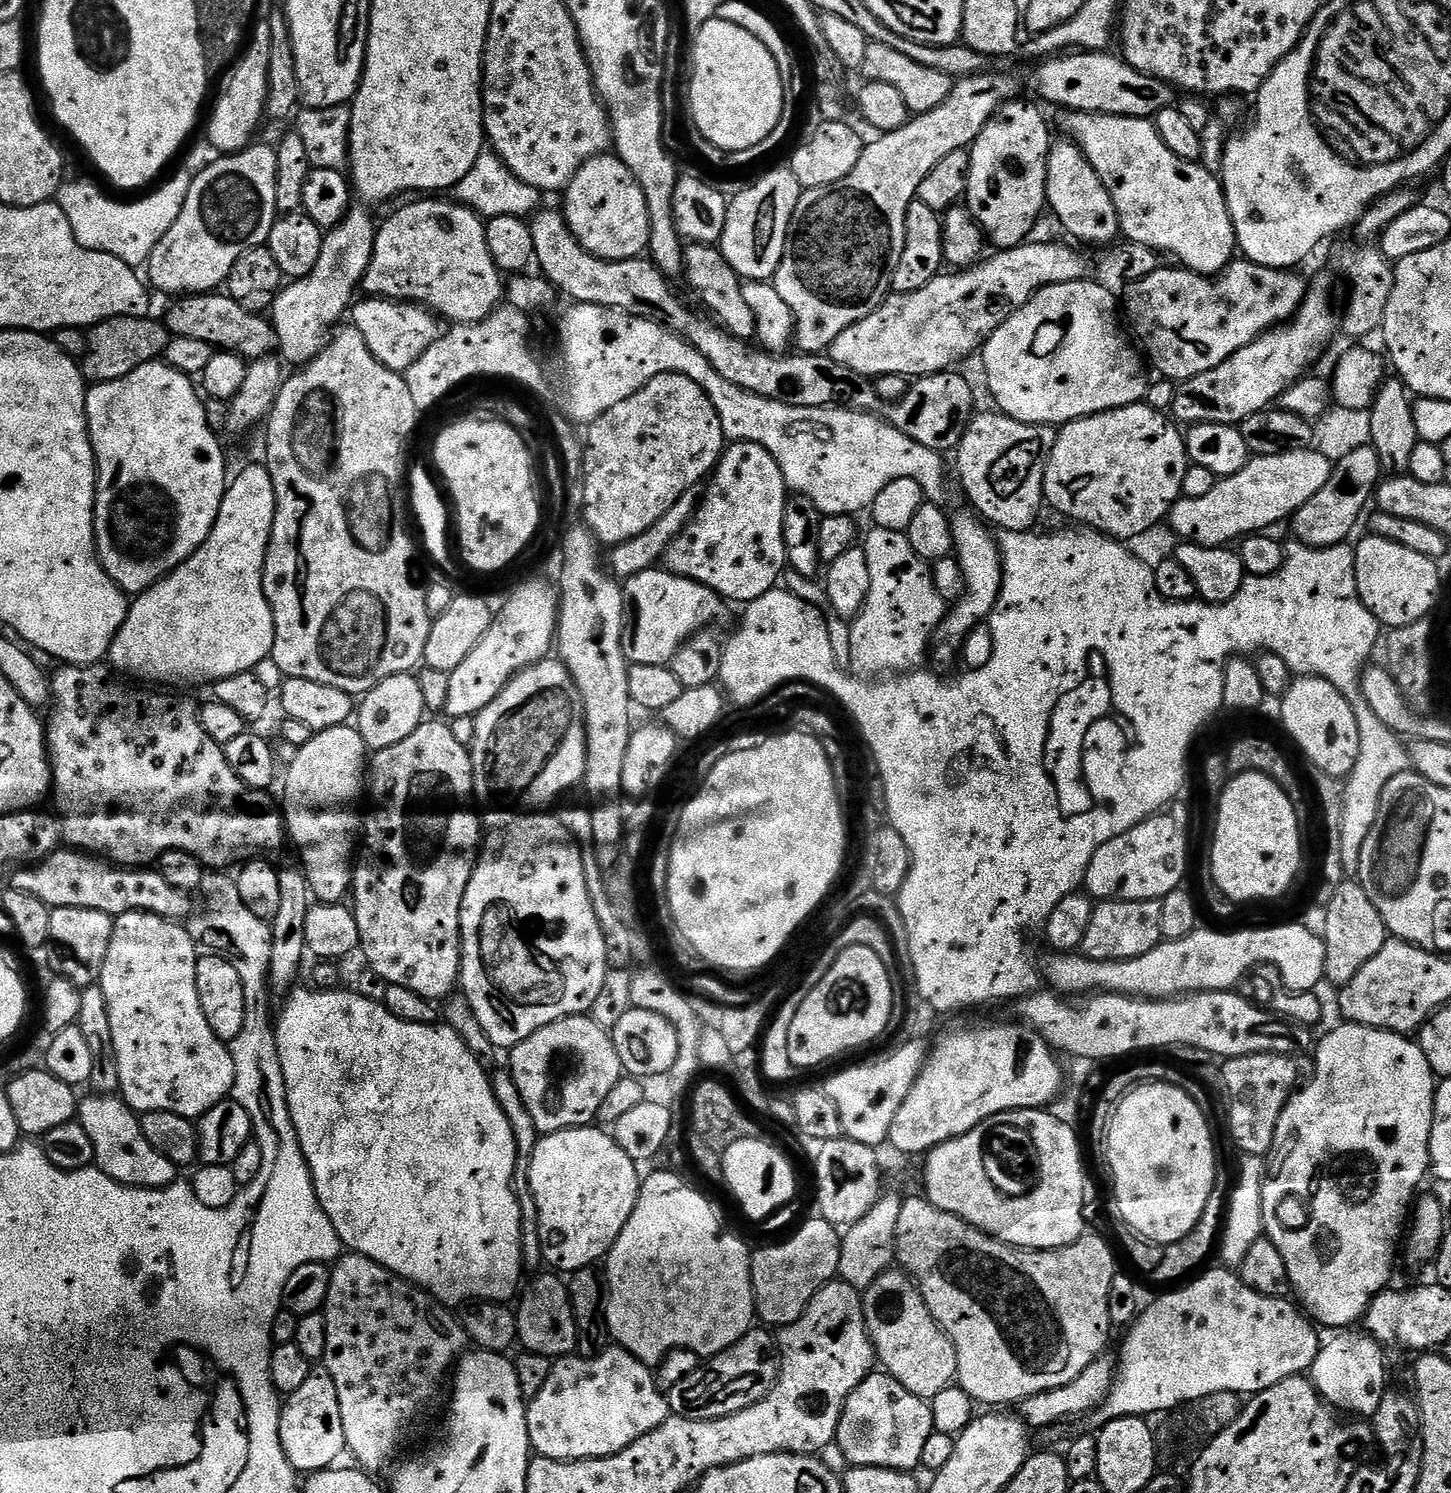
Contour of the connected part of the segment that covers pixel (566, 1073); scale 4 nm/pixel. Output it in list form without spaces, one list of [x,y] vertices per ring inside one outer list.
[[[591,1015],[567,1016],[523,1040],[511,1049],[512,1065],[510,1071],[514,1082],[518,1082],[518,1090],[522,1094],[522,1102],[526,1102],[526,1110],[530,1110],[530,1118],[534,1118],[537,1133],[561,1132],[567,1128],[582,1128],[596,1120],[598,1106],[610,1094],[614,1082],[622,1075],[618,1050],[614,1050],[614,1042],[607,1027],[603,1028]]]

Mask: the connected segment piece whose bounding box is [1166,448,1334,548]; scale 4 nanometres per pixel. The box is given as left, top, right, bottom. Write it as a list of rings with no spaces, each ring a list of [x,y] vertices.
[[[1312,448],[1273,456],[1252,456],[1238,474],[1217,479],[1210,494],[1203,498],[1184,496],[1177,500],[1166,517],[1166,524],[1184,542],[1204,544],[1208,548],[1231,545],[1245,536],[1271,529],[1268,527],[1279,520],[1287,521],[1295,516],[1302,505],[1326,486],[1333,467],[1333,461]]]

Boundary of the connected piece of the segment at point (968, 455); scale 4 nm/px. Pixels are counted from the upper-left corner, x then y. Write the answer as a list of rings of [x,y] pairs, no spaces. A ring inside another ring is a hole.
[[[999,410],[991,411],[973,415],[969,420],[964,437],[954,449],[956,472],[971,507],[989,525],[997,524],[997,529],[1005,532],[1027,532],[1035,525],[1032,523],[1040,512],[1040,504],[1042,508],[1045,503],[1044,467],[1057,429],[1047,424],[1018,422]]]

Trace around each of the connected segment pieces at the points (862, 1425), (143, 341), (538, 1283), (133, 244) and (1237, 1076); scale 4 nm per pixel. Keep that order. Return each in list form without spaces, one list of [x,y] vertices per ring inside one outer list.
[[[876,1370],[844,1400],[835,1444],[841,1448],[849,1465],[912,1472],[920,1468],[922,1449],[933,1431],[931,1403],[910,1394],[902,1382],[887,1372]]]
[[[115,316],[95,325],[87,333],[82,367],[85,381],[105,384],[118,378],[126,378],[138,366],[151,364],[163,353],[170,333],[163,323],[143,316]]]
[[[548,1274],[552,1276],[537,1275],[537,1280],[529,1286],[528,1289],[523,1289],[522,1295],[519,1297],[520,1308],[515,1309],[516,1314],[516,1335],[519,1343],[523,1345],[527,1351],[537,1352],[543,1356],[553,1358],[563,1358],[571,1356],[577,1351],[576,1347],[576,1319],[574,1318],[574,1310],[570,1302],[570,1294],[568,1293],[568,1285],[559,1275]]]
[[[194,149],[185,158],[184,165],[157,192],[149,191],[144,194],[149,196],[144,196],[141,200],[132,200],[129,204],[111,200],[102,189],[95,188],[84,180],[70,181],[71,179],[61,183],[54,200],[59,204],[62,214],[66,214],[66,222],[70,222],[70,230],[83,248],[114,254],[114,258],[122,258],[122,262],[126,262],[131,268],[139,269],[147,265],[154,246],[158,246],[166,230],[174,226],[192,185],[192,179],[209,162],[210,156],[202,149]]]
[[[1277,1052],[1246,1054],[1223,1061],[1224,1088],[1228,1091],[1228,1132],[1244,1156],[1264,1158],[1271,1152],[1278,1118],[1301,1083],[1300,1068],[1294,1061],[1292,1056]]]

